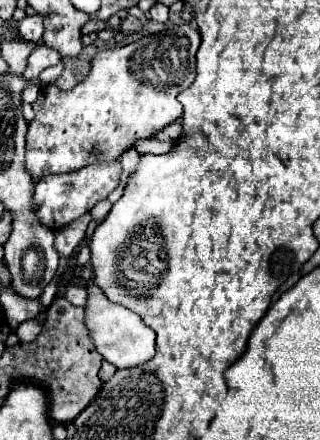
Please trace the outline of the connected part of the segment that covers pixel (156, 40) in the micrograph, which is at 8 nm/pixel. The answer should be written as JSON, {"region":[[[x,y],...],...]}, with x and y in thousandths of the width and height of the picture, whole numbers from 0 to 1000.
{"region":[[[572,52],[528,61],[484,80],[453,80],[422,98],[391,107],[353,107],[309,116],[284,134],[284,157],[272,175],[222,207],[191,207],[178,193],[134,193],[116,230],[103,234],[109,270],[91,280],[84,298],[84,357],[78,380],[103,407],[128,407],[159,393],[216,393],[253,384],[297,361],[366,361],[391,339],[403,339],[428,316],[459,316],[516,284],[566,266],[566,234],[553,216],[566,202],[591,198],[609,175],[609,120],[628,102],[622,66]]]}

